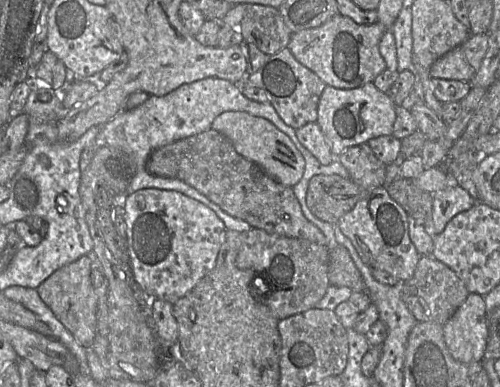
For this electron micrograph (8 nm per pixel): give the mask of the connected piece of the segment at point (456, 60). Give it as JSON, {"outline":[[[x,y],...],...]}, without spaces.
{"outline":[[[456,47],[436,60],[429,70],[431,78],[471,82],[476,71],[465,59],[462,47]]]}

